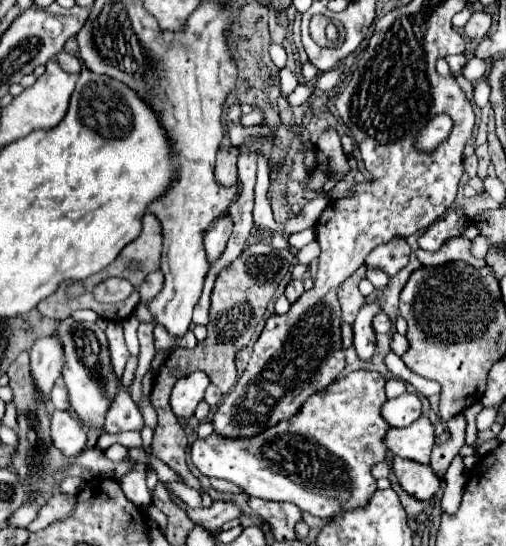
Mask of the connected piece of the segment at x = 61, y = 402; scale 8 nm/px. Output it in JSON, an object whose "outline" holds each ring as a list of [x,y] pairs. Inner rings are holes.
{"outline":[[[61,383],[53,387],[51,401],[53,401],[55,409],[69,409],[69,397],[67,397],[67,391],[65,391],[65,387]]]}

